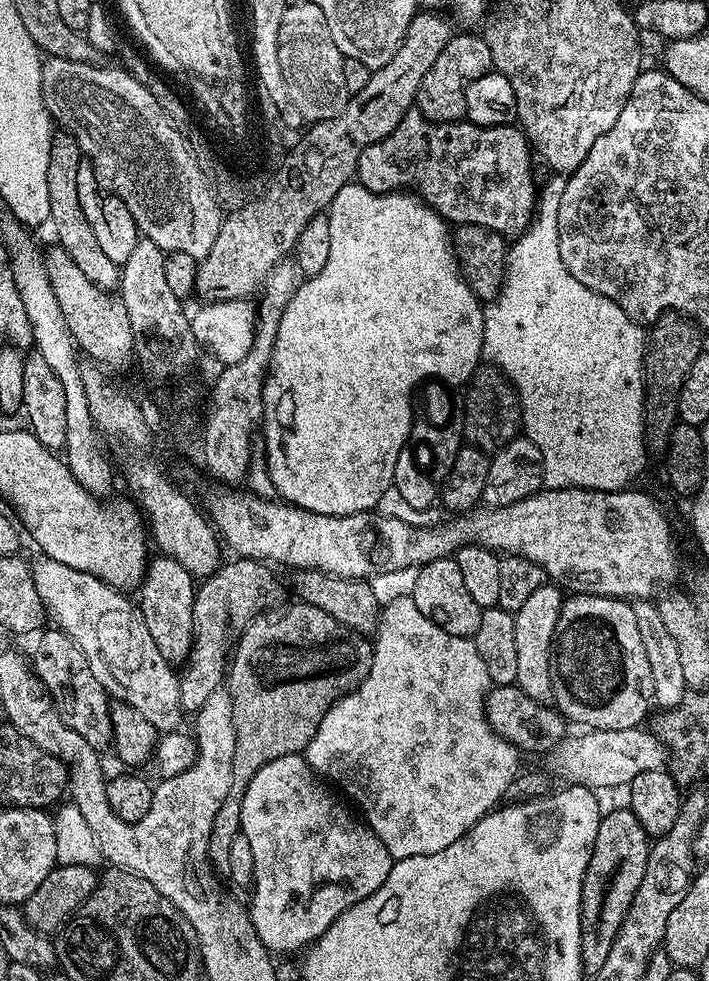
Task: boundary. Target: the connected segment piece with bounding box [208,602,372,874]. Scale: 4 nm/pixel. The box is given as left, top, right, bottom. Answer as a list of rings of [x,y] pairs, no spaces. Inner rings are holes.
[[[292,602],[292,605],[285,610],[281,616],[276,616],[271,620],[271,615],[261,614],[255,620],[247,621],[243,625],[244,633],[240,636],[240,641],[236,644],[236,652],[231,653],[230,667],[226,672],[226,691],[228,697],[232,699],[232,717],[234,718],[234,774],[230,774],[230,794],[226,794],[226,798],[222,802],[222,806],[218,810],[218,814],[214,814],[214,826],[210,830],[210,846],[208,847],[208,861],[212,863],[213,869],[217,873],[227,874],[230,870],[230,845],[234,842],[234,838],[241,835],[240,815],[242,814],[242,798],[246,794],[246,786],[250,786],[250,778],[254,778],[254,774],[258,774],[258,770],[262,770],[262,766],[266,766],[266,762],[274,762],[274,758],[282,758],[283,756],[294,756],[303,753],[307,749],[309,742],[314,738],[314,734],[328,707],[341,696],[352,692],[366,678],[366,674],[370,674],[370,666],[372,665],[372,644],[359,632],[352,632],[342,622],[338,622],[334,618],[330,618],[330,614],[326,614],[326,610],[318,610],[318,606],[310,606],[303,602]]]

